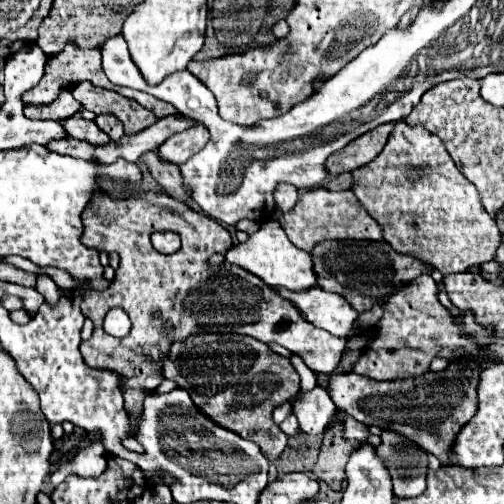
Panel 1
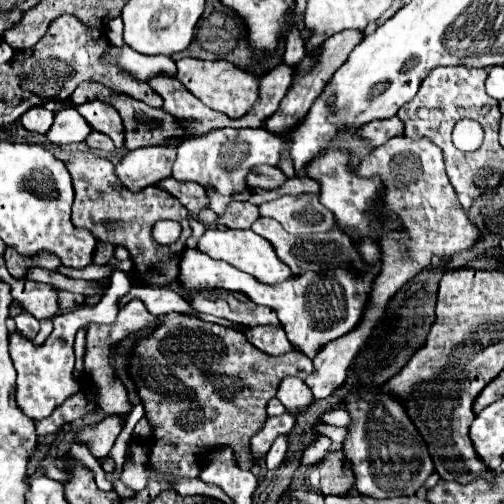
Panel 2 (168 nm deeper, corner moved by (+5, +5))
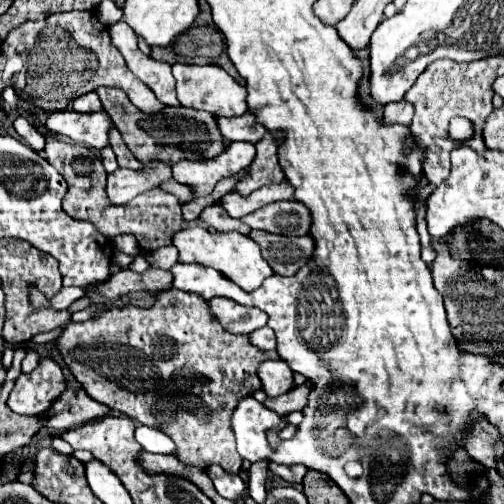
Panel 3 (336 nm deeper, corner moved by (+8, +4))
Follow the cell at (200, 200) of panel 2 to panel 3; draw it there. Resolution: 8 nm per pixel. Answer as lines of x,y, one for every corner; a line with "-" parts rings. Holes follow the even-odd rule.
220,203
206,207
206,209
202,211
200,219
202,219
206,225
210,225
210,227
214,227
216,231
222,231
222,233
230,233
230,231
238,231
238,233
242,233
242,235
248,235
248,233
250,233
250,227
244,225
240,219
228,217
226,209
224,209

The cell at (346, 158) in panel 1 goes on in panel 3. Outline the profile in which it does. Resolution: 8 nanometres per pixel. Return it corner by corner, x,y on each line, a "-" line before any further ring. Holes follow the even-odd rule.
404,99
402,101
394,101
392,105
384,107
384,121
386,123
404,123
404,125
410,125
412,115
414,115
414,109

